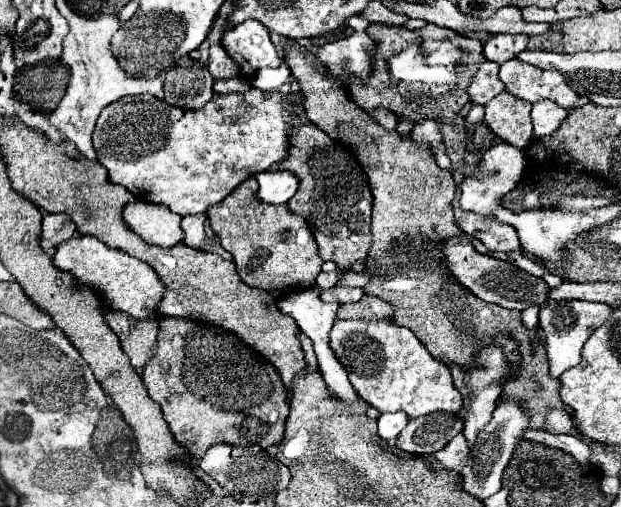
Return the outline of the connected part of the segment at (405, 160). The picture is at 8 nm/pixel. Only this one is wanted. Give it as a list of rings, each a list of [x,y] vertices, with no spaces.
[[[291,42],[291,44],[293,44],[293,48],[285,50],[285,62],[289,64],[293,76],[301,84],[303,106],[307,110],[309,120],[319,130],[329,134],[333,140],[345,144],[355,154],[355,158],[359,160],[359,164],[363,166],[363,170],[369,178],[369,186],[373,192],[373,214],[371,214],[373,242],[371,242],[369,256],[367,256],[367,270],[371,274],[371,280],[367,282],[363,292],[367,296],[377,296],[377,298],[385,300],[387,304],[391,304],[395,308],[395,314],[391,320],[399,326],[409,328],[421,340],[421,344],[429,350],[429,354],[433,354],[433,358],[437,358],[445,364],[457,364],[463,370],[473,362],[473,356],[477,350],[493,344],[493,338],[499,332],[511,334],[519,342],[523,360],[521,360],[521,366],[515,370],[515,374],[503,386],[501,398],[517,398],[531,418],[531,428],[543,430],[547,410],[549,408],[567,410],[567,406],[559,398],[559,380],[549,376],[549,364],[547,364],[547,354],[543,348],[541,328],[537,330],[539,346],[531,348],[531,342],[529,342],[531,332],[521,322],[519,310],[507,310],[507,308],[501,308],[499,304],[489,304],[489,302],[477,298],[475,294],[471,294],[471,290],[467,290],[465,286],[459,286],[459,282],[451,276],[451,272],[443,264],[443,244],[449,238],[457,238],[463,234],[457,228],[455,216],[453,216],[453,198],[455,198],[457,186],[455,186],[451,170],[443,170],[437,166],[427,142],[415,142],[411,138],[411,134],[401,136],[397,130],[389,132],[383,126],[379,126],[367,112],[363,112],[355,102],[349,100],[347,92],[343,88],[339,88],[337,82],[333,82],[331,78],[325,78],[323,68],[315,64],[315,58],[311,58],[307,54],[307,48],[299,46],[297,42]]]

